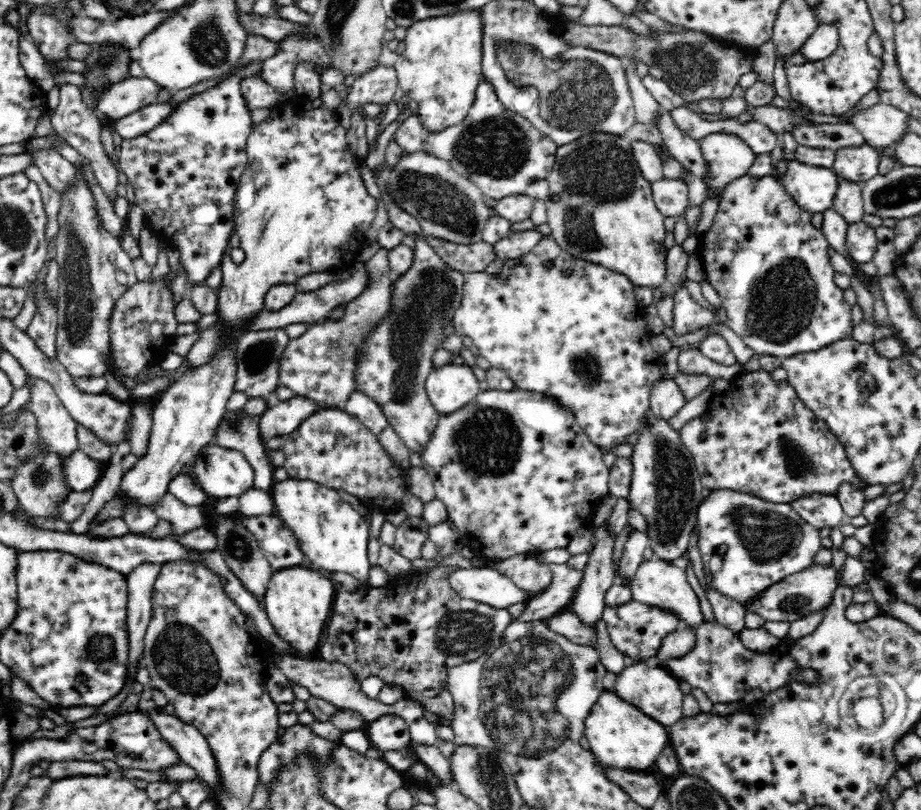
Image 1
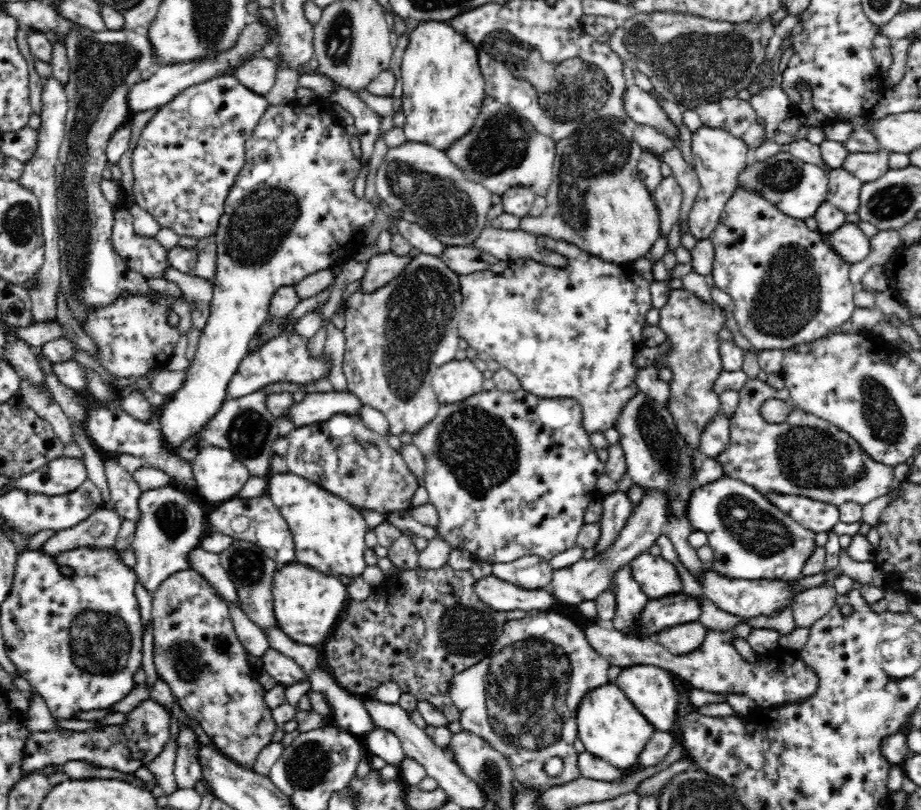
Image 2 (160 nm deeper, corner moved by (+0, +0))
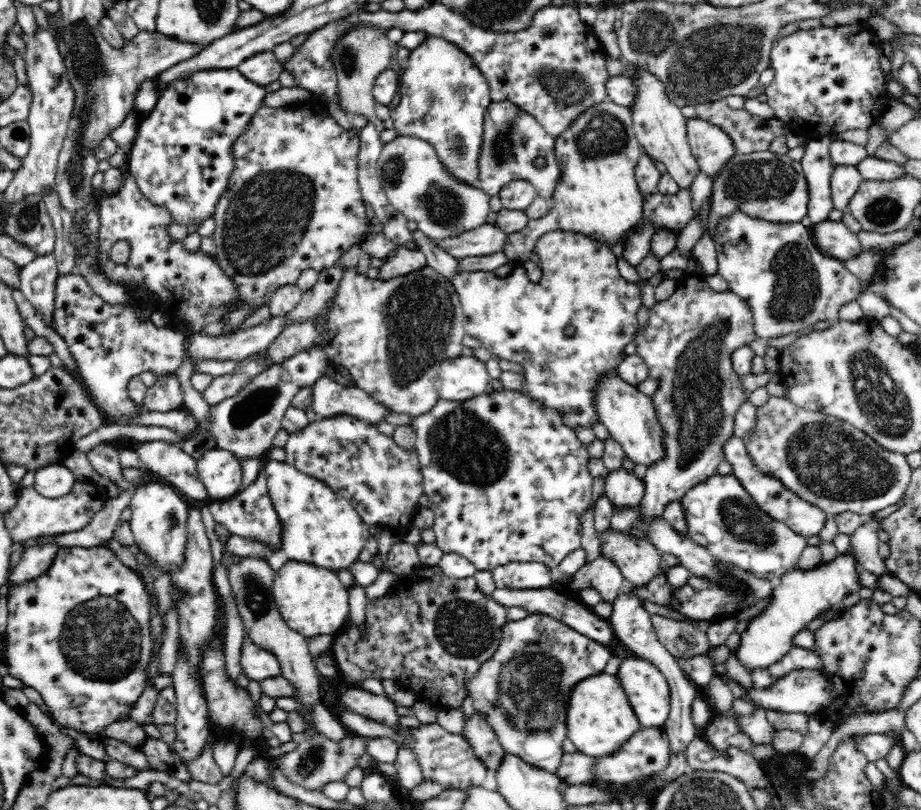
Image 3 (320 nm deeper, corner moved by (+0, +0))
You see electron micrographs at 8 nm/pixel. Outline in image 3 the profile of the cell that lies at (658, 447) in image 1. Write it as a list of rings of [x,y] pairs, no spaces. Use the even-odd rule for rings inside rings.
[[[602,372],[594,384],[595,412],[599,422],[606,426],[612,439],[624,450],[625,456],[637,464],[650,467],[658,458],[662,458],[662,426],[658,423],[654,405],[649,396],[639,393],[635,386],[628,384],[618,372]]]

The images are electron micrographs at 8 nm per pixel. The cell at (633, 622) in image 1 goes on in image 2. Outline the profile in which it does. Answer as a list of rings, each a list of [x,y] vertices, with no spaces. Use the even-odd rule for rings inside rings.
[[[683,590],[649,599],[643,610],[641,624],[645,626],[645,636],[655,639],[656,632],[676,625],[696,622],[702,614],[701,600]]]

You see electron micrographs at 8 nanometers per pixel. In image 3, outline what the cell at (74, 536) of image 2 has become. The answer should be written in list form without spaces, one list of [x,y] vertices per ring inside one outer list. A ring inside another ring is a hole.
[[[34,546],[25,550],[16,566],[11,568],[8,586],[21,585],[23,582],[38,578],[52,564],[58,553],[58,546]]]

